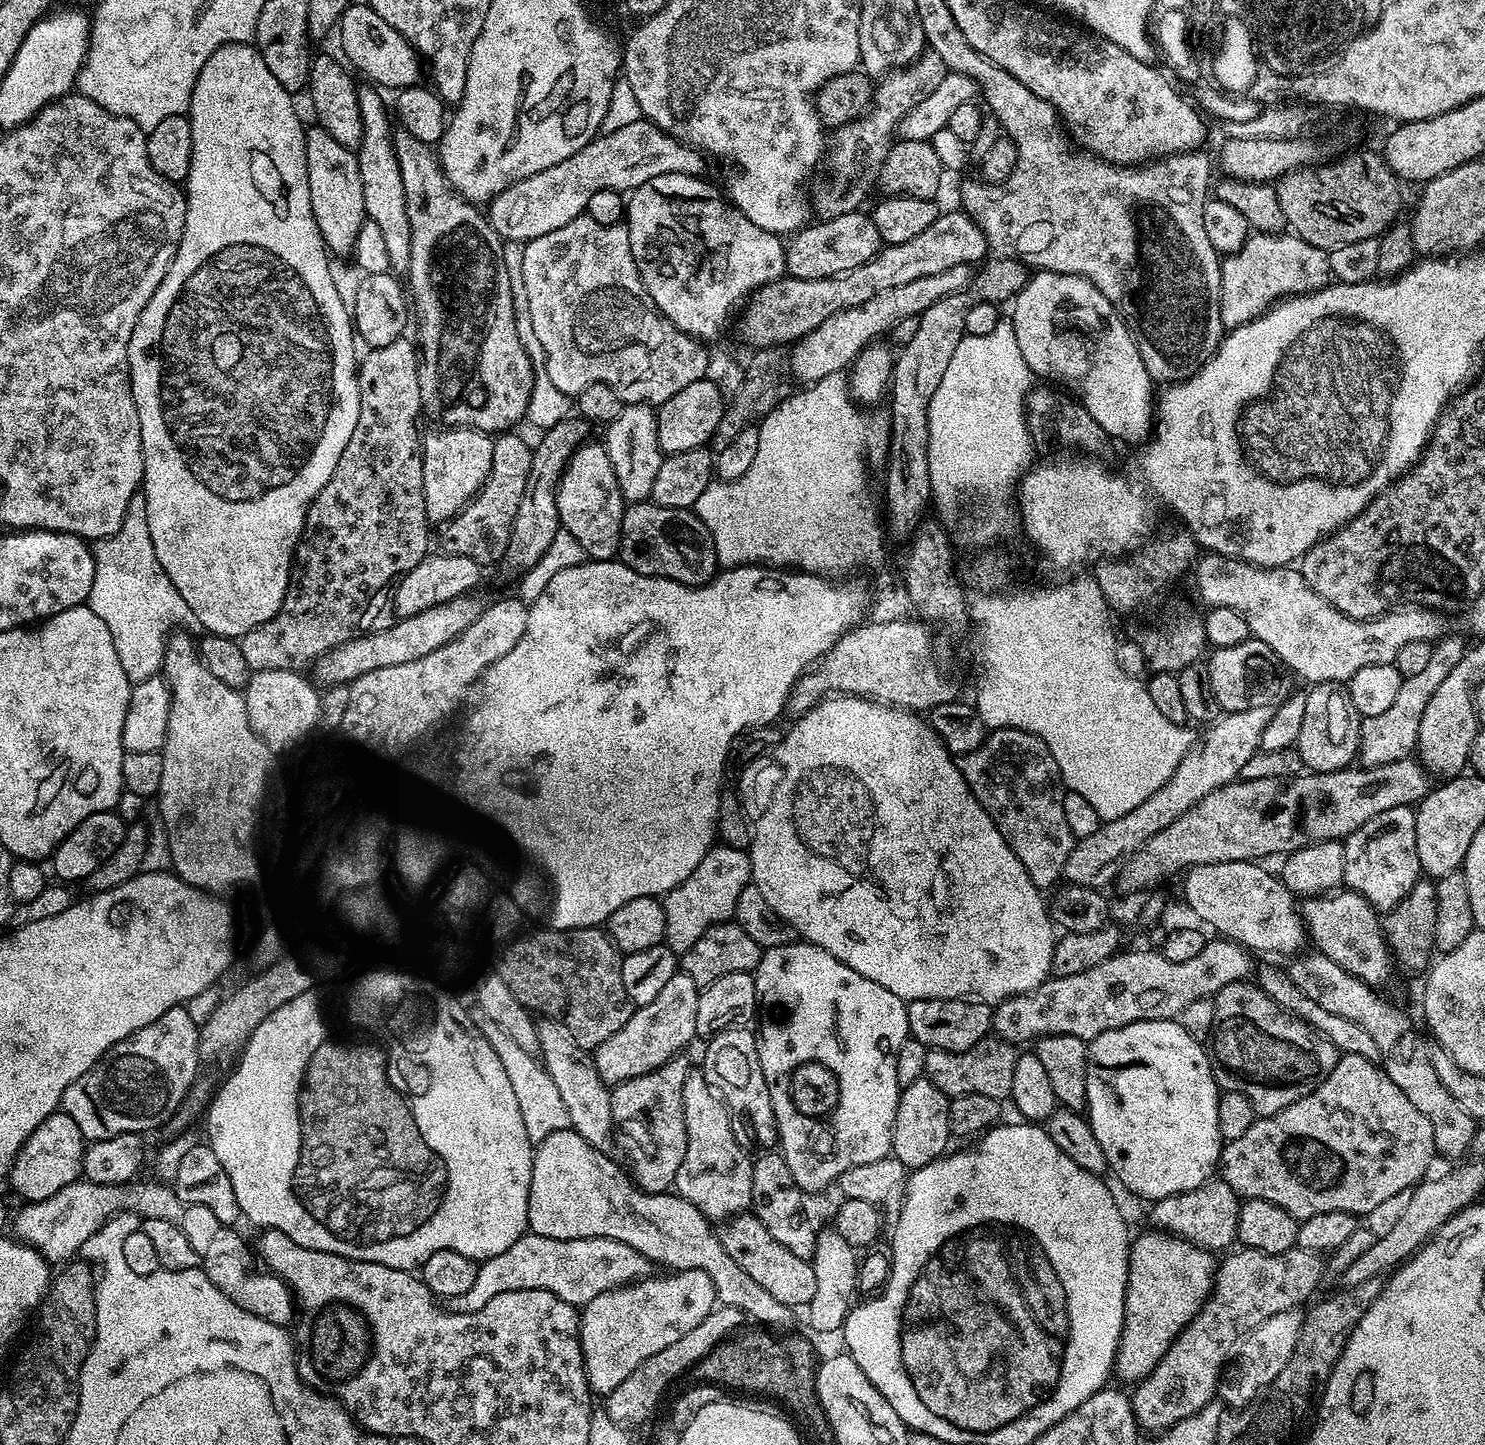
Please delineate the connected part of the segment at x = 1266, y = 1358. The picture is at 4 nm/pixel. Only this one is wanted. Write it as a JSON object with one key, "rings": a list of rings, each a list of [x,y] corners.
{"rings":[[[1300,1308],[1282,1310],[1282,1314],[1274,1314],[1274,1318],[1266,1318],[1266,1322],[1262,1322],[1262,1326],[1258,1326],[1245,1334],[1239,1341],[1238,1351],[1234,1356],[1237,1380],[1225,1390],[1224,1396],[1222,1392],[1222,1400],[1225,1405],[1243,1406],[1253,1403],[1261,1393],[1270,1387],[1274,1378],[1278,1378],[1278,1374],[1282,1374],[1282,1366],[1286,1366],[1286,1362],[1290,1362],[1290,1354],[1294,1354],[1294,1346],[1298,1346],[1298,1334],[1304,1325],[1304,1317],[1305,1313]]]}

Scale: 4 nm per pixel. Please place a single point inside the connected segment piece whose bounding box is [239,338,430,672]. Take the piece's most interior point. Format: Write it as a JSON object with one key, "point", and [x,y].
{"point":[367,528]}

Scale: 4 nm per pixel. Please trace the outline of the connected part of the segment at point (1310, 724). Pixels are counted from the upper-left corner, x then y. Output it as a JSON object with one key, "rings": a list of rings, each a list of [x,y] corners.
{"rings":[[[1343,683],[1311,685],[1306,692],[1306,715],[1302,718],[1302,730],[1298,730],[1294,745],[1301,765],[1312,774],[1339,772],[1349,767],[1360,751],[1361,719]]]}

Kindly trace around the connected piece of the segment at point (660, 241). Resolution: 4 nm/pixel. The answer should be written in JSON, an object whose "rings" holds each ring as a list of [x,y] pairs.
{"rings":[[[668,173],[644,182],[627,197],[626,227],[638,274],[654,306],[687,336],[709,342],[718,339],[727,330],[728,323],[733,323],[738,309],[753,293],[785,275],[786,244],[775,232],[754,226],[746,214],[742,214],[735,204],[725,199],[721,189],[719,192],[714,185],[704,180],[690,174]]]}

